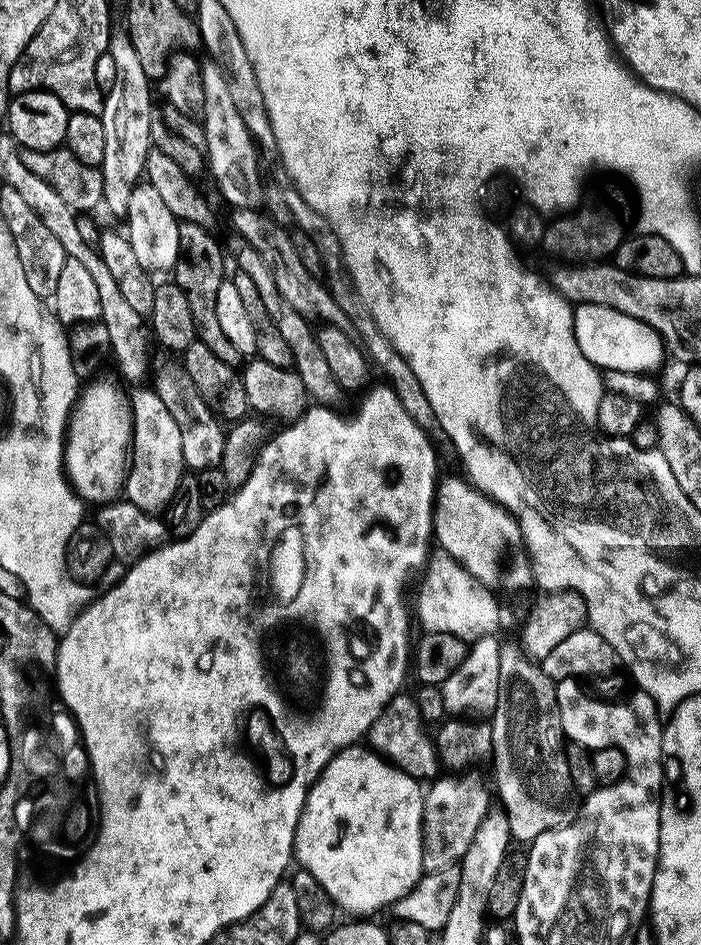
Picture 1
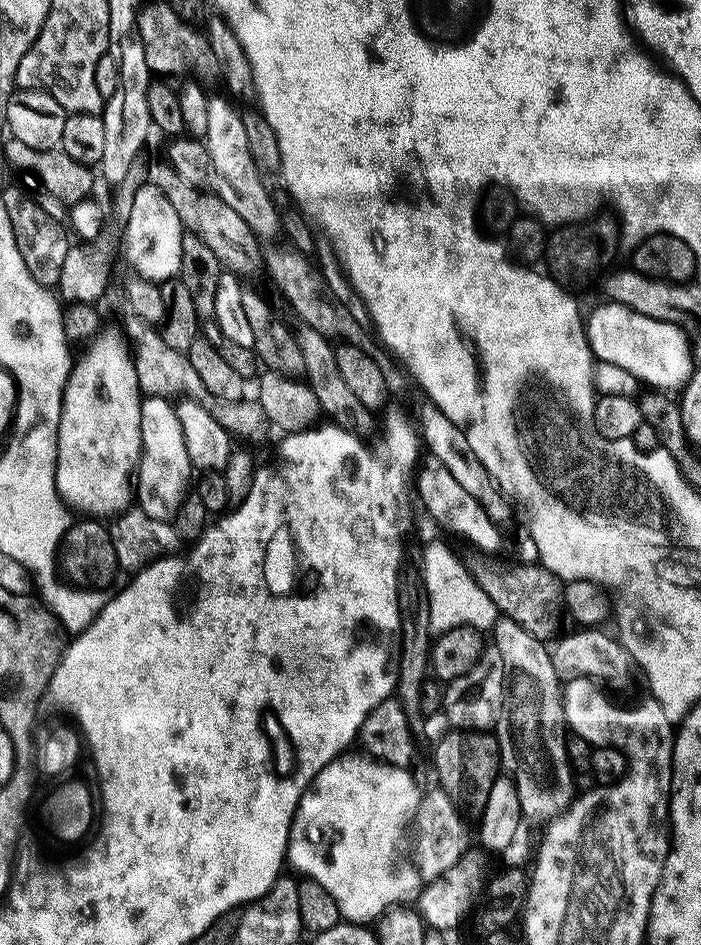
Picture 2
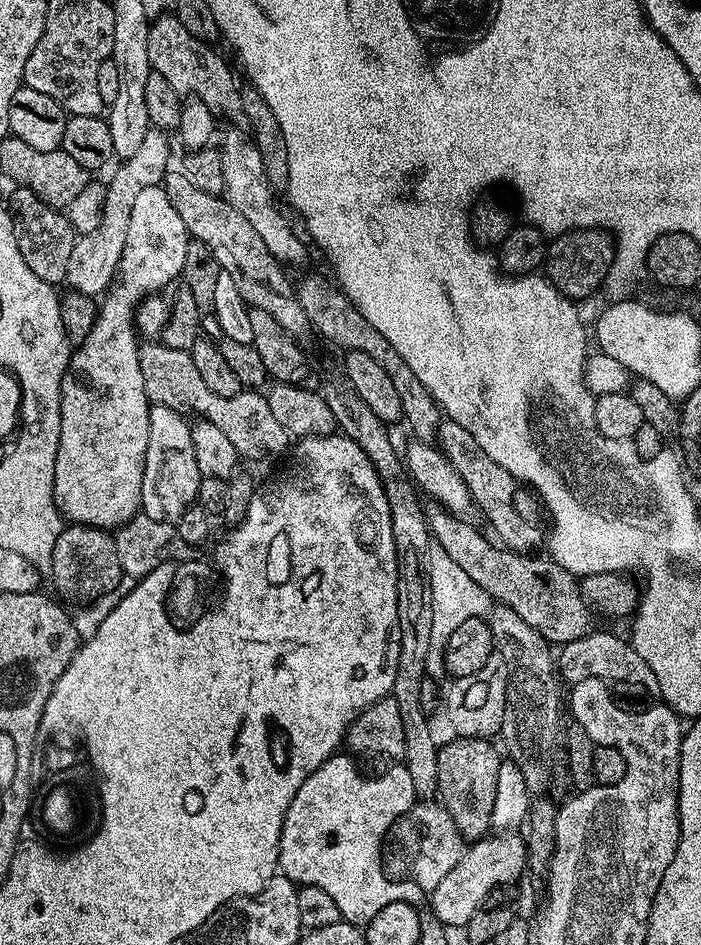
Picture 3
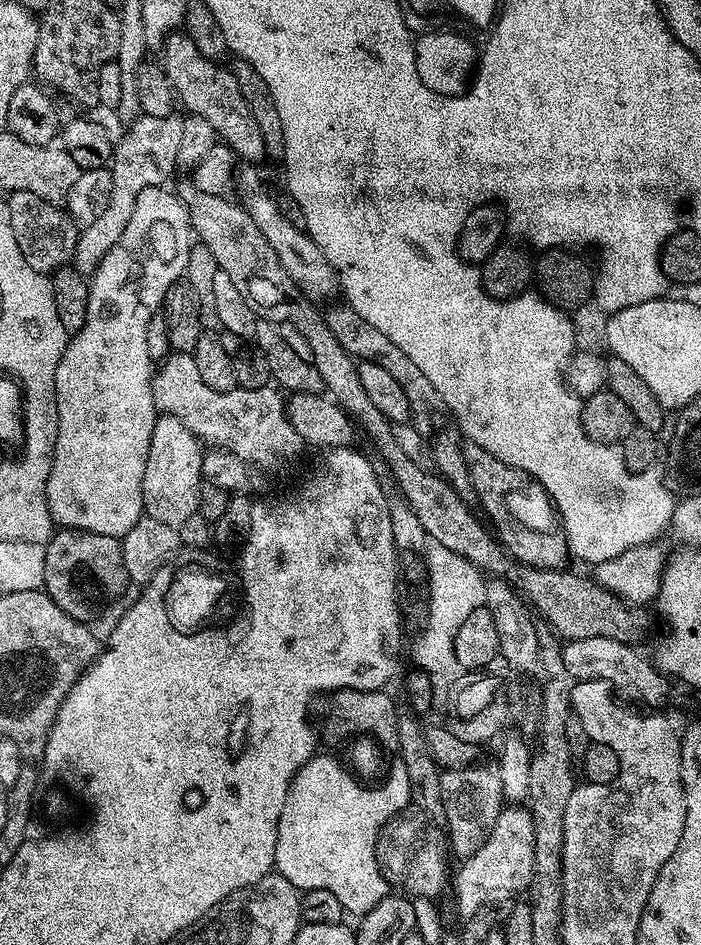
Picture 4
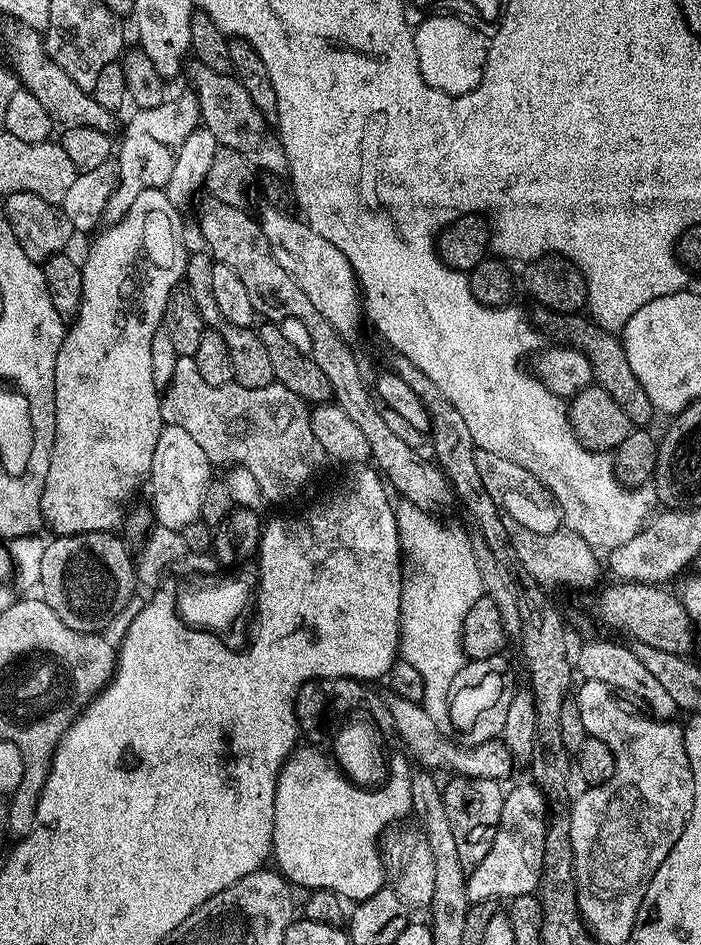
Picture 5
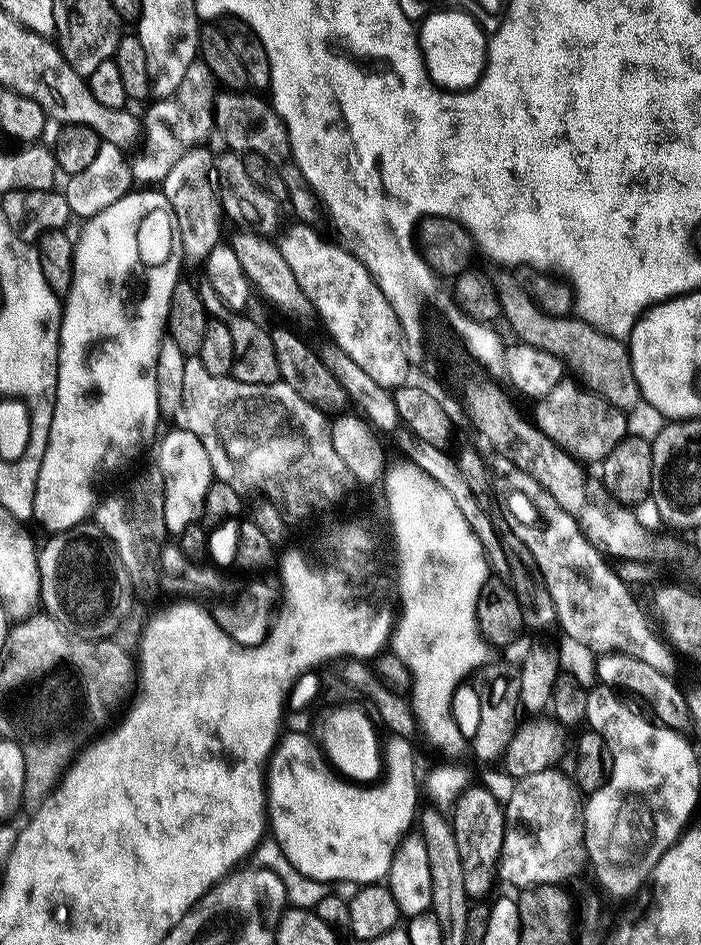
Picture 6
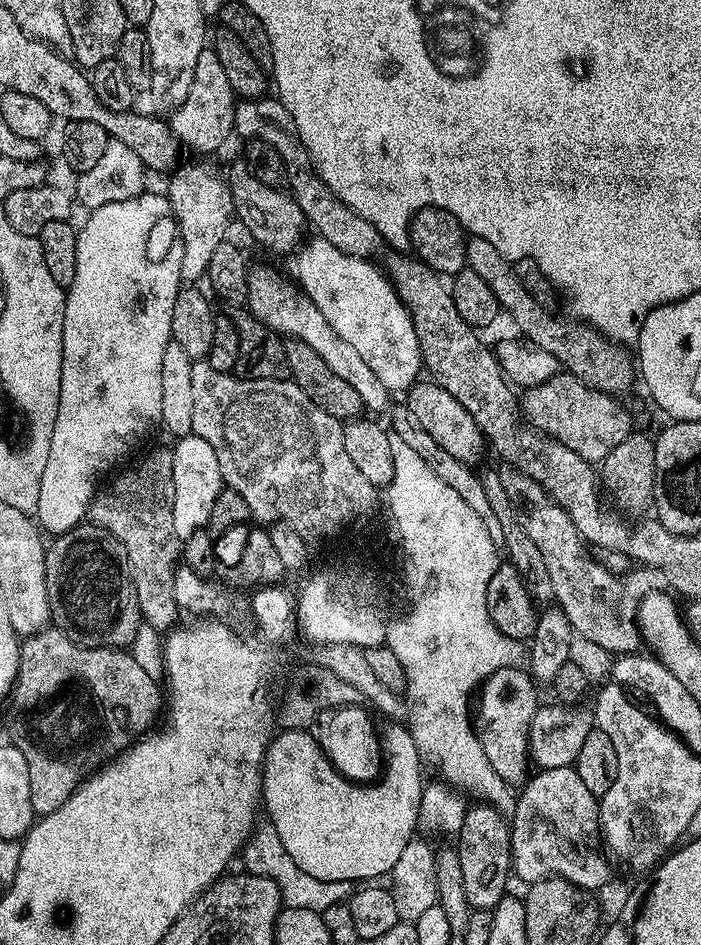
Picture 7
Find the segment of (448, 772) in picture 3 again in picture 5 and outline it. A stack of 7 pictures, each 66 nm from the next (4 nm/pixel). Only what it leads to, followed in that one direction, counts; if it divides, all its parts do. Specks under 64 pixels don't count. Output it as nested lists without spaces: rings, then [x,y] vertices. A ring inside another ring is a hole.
[[[453,775],[450,780],[442,788],[446,818],[450,818],[458,859],[462,861],[465,872],[469,873],[475,870],[478,862],[482,862],[482,858],[486,858],[486,854],[490,854],[490,846],[494,846],[494,834],[502,818],[505,789],[501,781],[490,778]]]

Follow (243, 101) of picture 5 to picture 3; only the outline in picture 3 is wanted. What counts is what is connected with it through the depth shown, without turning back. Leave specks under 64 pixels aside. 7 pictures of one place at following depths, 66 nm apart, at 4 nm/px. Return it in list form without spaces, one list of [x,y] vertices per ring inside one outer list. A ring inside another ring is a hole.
[[[163,13],[149,25],[147,50],[151,69],[162,74],[166,78],[166,82],[169,82],[182,98],[192,95],[195,99],[206,102],[214,112],[222,112],[238,120],[241,118],[244,108],[240,90],[227,62],[211,48],[213,47],[207,41],[202,41],[190,34],[186,30],[186,26],[182,25],[174,14]]]

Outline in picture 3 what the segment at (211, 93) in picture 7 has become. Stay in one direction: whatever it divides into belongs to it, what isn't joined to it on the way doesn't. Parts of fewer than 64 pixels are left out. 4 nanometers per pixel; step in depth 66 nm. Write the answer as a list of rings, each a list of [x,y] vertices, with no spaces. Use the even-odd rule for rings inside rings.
[[[149,130],[138,150],[134,151],[132,157],[125,159],[120,164],[121,168],[112,176],[112,181],[107,181],[104,193],[104,209],[102,218],[98,222],[98,228],[93,233],[77,235],[74,242],[74,250],[67,259],[65,281],[67,287],[74,292],[81,292],[87,296],[96,298],[106,292],[113,281],[114,275],[120,267],[122,250],[126,246],[126,234],[130,230],[130,210],[134,210],[134,198],[138,198],[138,193],[146,190],[146,186],[160,184],[163,176],[169,171],[168,165],[168,140],[169,137],[159,130]]]

